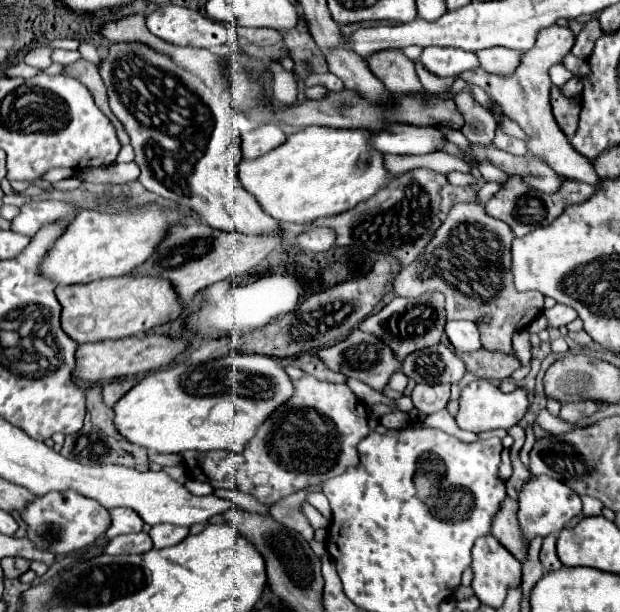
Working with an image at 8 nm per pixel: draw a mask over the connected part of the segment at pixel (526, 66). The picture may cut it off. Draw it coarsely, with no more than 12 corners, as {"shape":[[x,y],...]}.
{"shape":[[570,28],[538,32],[510,78],[462,72],[526,132],[532,156],[600,188],[600,176],[552,116],[548,70]]}

